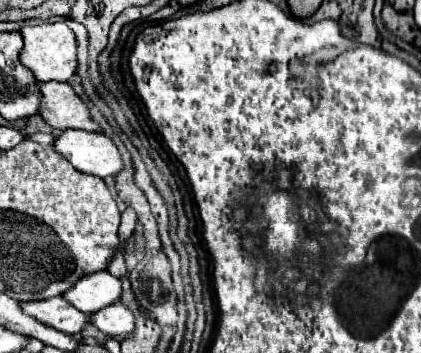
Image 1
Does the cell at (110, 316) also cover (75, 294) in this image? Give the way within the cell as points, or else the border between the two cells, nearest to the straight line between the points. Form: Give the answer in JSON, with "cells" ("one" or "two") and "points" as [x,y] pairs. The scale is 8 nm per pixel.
{"cells":"two","points":[[91,316],[93,313],[97,313],[97,311],[100,311],[101,309],[108,307],[109,305],[113,305],[113,303],[118,303],[120,300]]}

